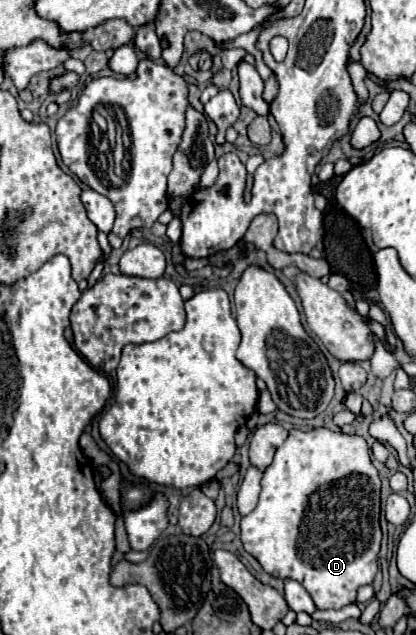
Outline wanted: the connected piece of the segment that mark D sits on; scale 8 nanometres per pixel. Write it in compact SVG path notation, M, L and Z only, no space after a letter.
M318 427L318 429L290 429L288 439L278 447L272 465L264 471L262 477L262 493L260 493L260 501L256 505L256 509L242 517L240 523L240 539L244 549L262 565L262 569L278 579L294 579L298 581L314 599L318 609L342 609L350 603L356 603L356 591L362 585L372 583L376 571L378 571L378 551L380 551L380 541L382 541L382 533L380 533L380 477L376 467L370 461L370 447L366 443L366 439L358 437L358 435L344 435L344 433L334 433L326 427Z

